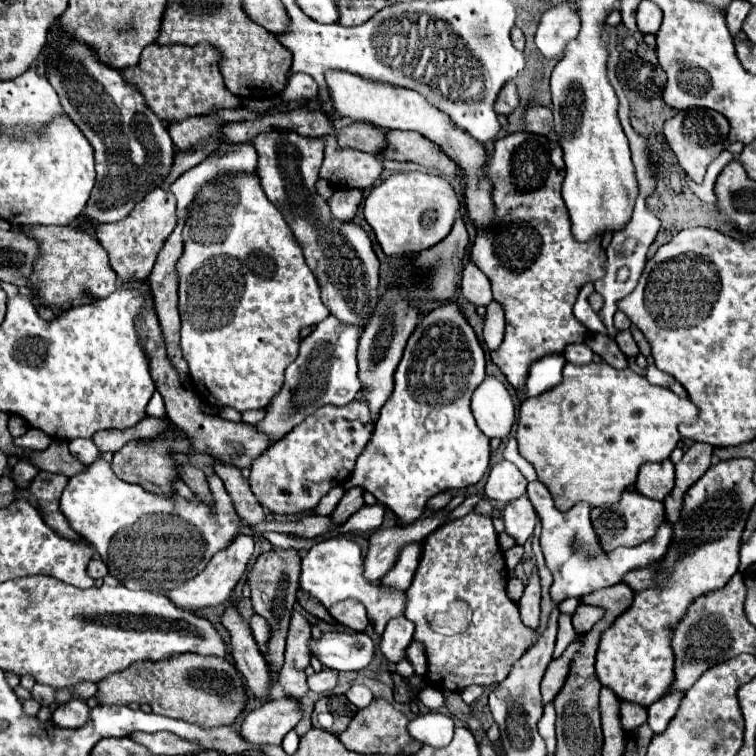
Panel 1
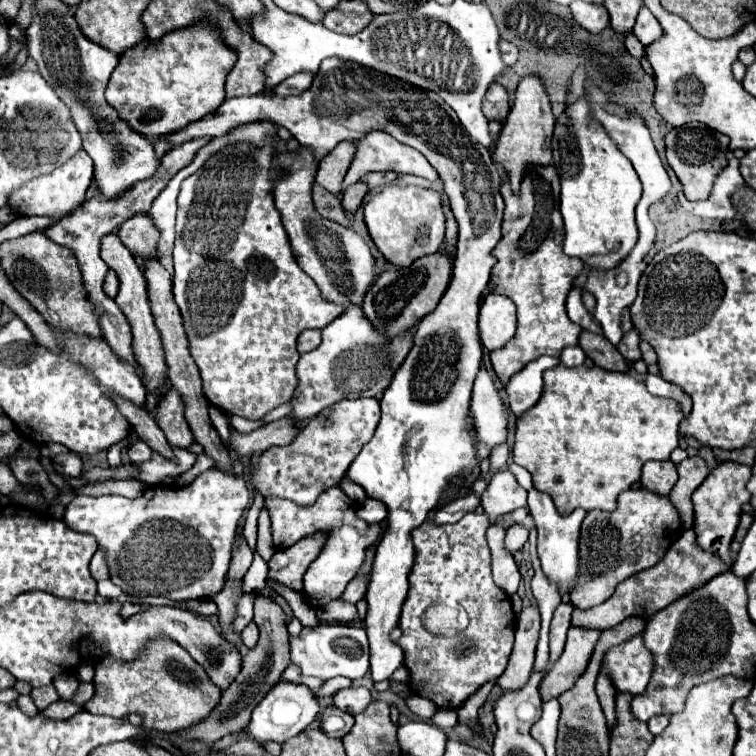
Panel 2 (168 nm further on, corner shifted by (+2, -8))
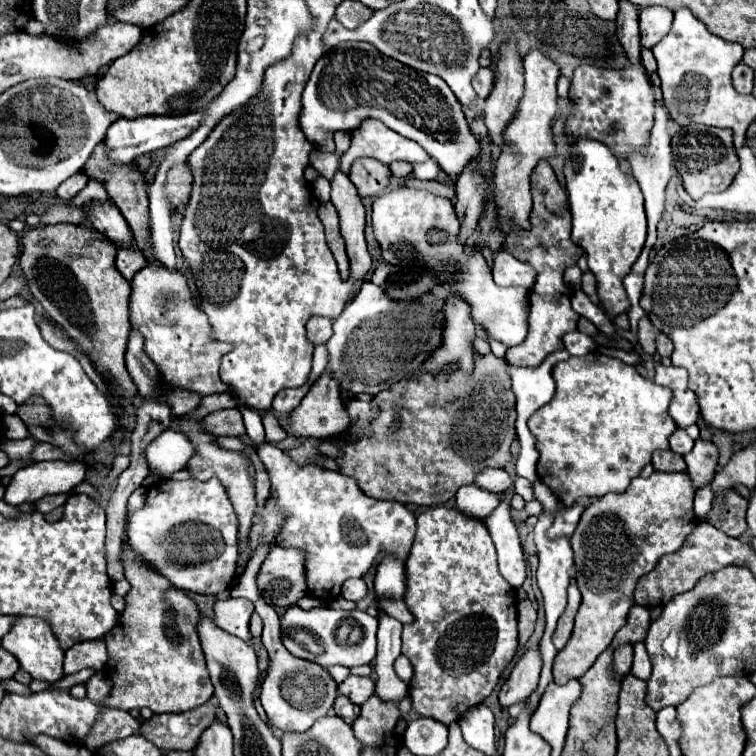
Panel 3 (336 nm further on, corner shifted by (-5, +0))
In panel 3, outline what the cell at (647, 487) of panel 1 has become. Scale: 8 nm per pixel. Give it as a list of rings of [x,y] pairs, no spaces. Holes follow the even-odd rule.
[[[660,450],[652,454],[652,466],[660,472],[684,472],[684,458],[672,450]]]

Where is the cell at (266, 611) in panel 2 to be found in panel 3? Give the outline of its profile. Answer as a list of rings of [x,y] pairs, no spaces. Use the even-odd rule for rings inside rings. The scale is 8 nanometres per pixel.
[[[206,702],[188,712],[154,714],[149,720],[142,722],[140,734],[164,752],[194,750],[200,740],[200,734],[214,720],[216,708],[214,704]]]

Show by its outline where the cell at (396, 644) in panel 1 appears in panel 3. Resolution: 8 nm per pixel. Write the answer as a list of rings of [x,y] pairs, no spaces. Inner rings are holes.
[[[384,600],[380,603],[379,608],[386,612],[388,616],[400,620],[402,624],[408,624],[412,622],[412,614],[410,614],[404,600]]]

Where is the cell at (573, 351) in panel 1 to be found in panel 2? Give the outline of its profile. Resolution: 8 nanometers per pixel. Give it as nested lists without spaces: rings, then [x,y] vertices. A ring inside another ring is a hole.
[[[569,346],[561,352],[561,358],[559,358],[565,366],[581,366],[585,362],[585,352],[579,348],[579,346]]]

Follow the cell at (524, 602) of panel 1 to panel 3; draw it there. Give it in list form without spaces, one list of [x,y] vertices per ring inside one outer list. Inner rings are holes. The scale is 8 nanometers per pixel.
[[[538,648],[528,650],[514,666],[510,678],[506,680],[506,684],[498,694],[502,708],[510,708],[512,704],[524,702],[536,690],[540,668],[542,668],[542,660],[540,660]]]

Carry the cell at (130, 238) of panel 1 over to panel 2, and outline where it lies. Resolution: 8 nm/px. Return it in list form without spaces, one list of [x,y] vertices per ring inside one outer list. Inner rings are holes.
[[[147,212],[135,214],[125,220],[119,226],[117,236],[135,256],[139,266],[147,264],[149,260],[157,260],[157,238],[161,236],[161,232],[157,232],[157,226],[153,224],[153,220],[149,220]]]

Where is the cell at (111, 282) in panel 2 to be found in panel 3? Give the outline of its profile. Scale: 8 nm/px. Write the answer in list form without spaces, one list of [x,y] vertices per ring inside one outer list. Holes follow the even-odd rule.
[[[120,248],[116,256],[116,268],[126,280],[132,280],[132,276],[142,270],[148,262],[144,260],[144,254],[138,248]]]

